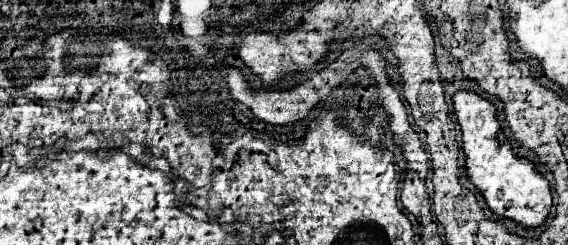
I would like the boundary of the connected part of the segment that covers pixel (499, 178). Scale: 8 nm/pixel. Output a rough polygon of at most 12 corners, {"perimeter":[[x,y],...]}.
{"perimeter":[[473,90],[453,106],[469,180],[489,208],[539,226],[551,188],[519,158],[497,106]]}

